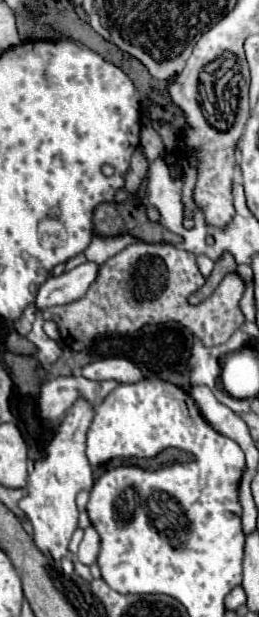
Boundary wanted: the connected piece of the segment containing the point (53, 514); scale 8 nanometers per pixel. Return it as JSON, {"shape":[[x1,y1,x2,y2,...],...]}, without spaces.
{"shape":[[77,401,63,417,57,435,47,447,47,457,35,463,33,473,29,475,27,495,19,501,25,515,33,523,33,541,39,551,47,557,61,559,67,555,67,547,73,531,77,529,77,505,75,497,81,489,93,487,93,473,85,457,85,429,93,419,93,409,87,401]]}

